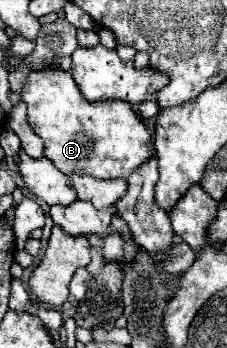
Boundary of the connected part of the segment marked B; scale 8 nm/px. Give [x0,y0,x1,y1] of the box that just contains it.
[21,66,153,178]

